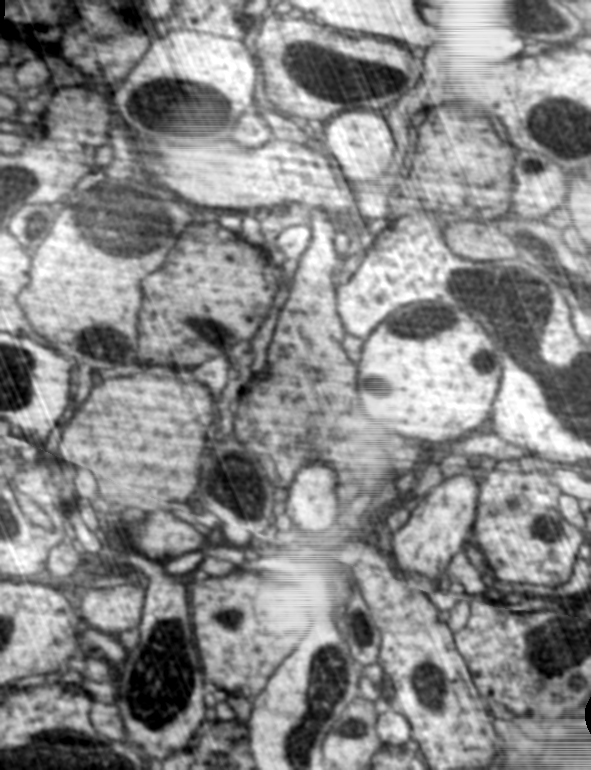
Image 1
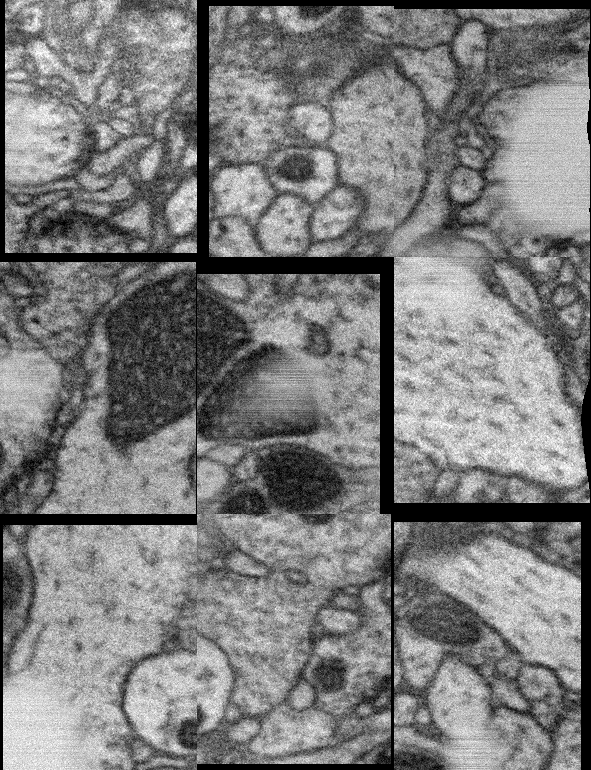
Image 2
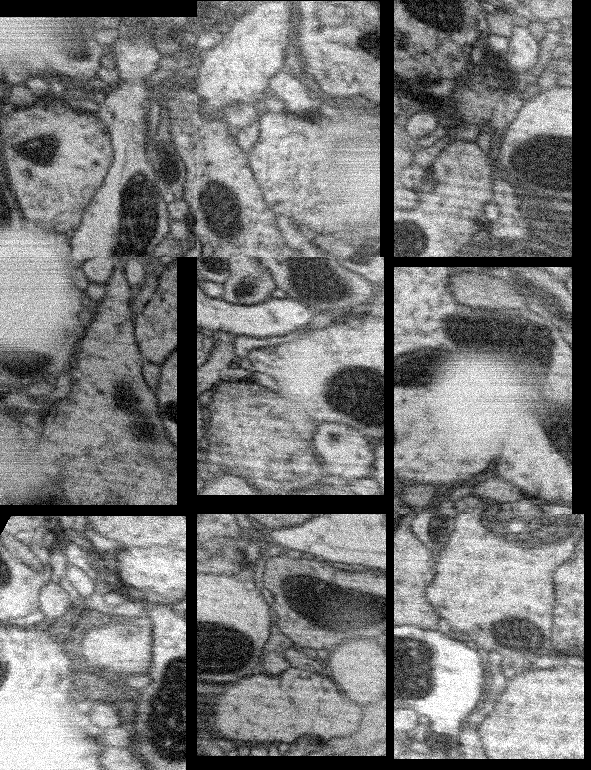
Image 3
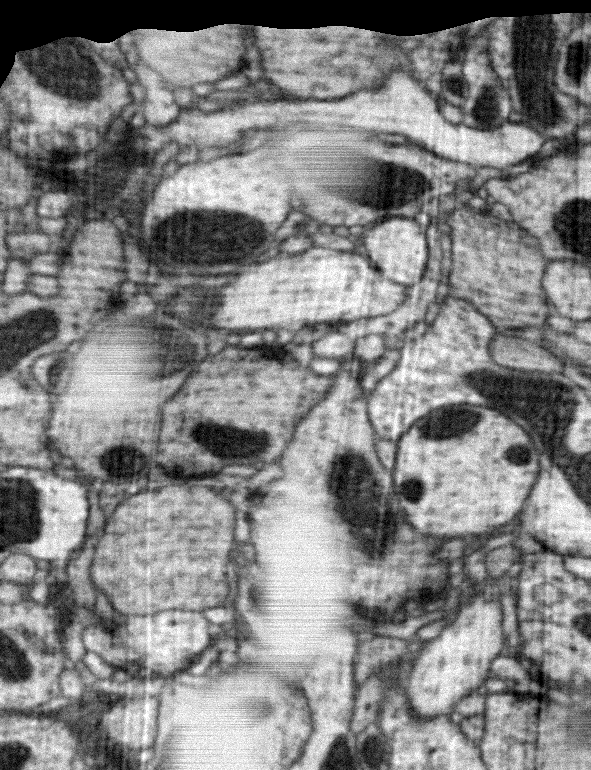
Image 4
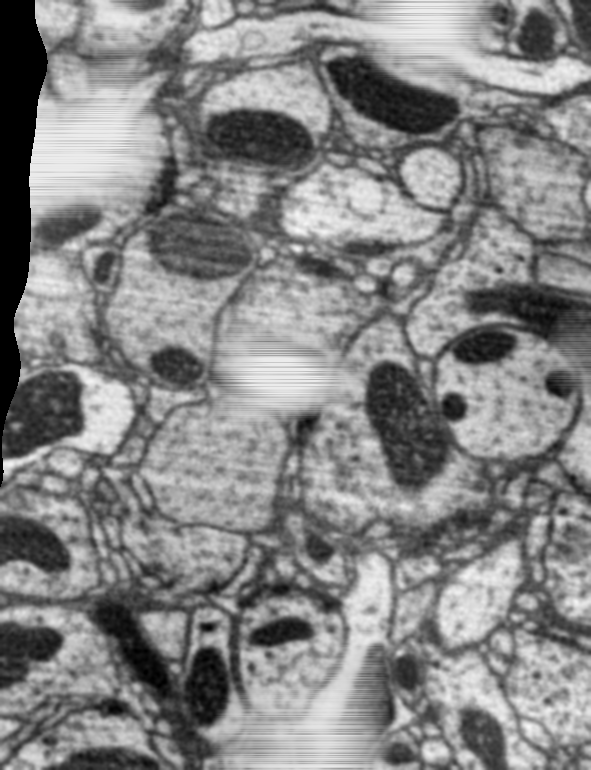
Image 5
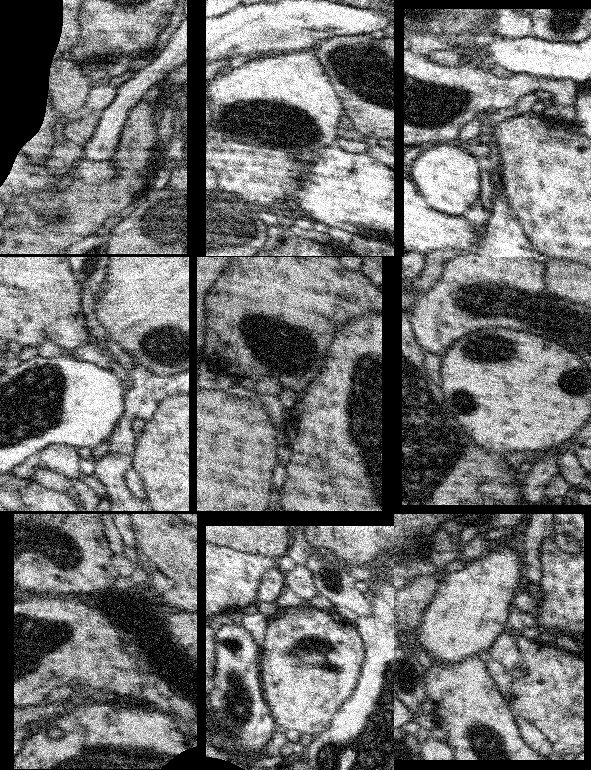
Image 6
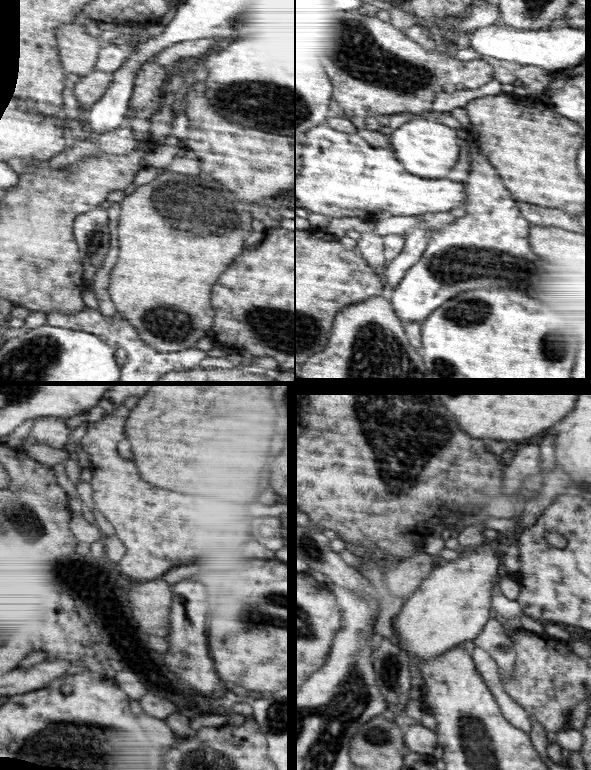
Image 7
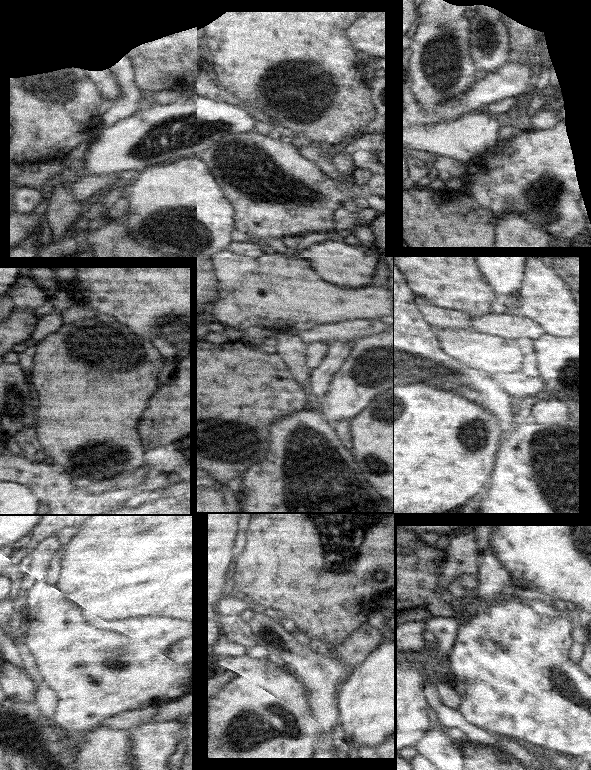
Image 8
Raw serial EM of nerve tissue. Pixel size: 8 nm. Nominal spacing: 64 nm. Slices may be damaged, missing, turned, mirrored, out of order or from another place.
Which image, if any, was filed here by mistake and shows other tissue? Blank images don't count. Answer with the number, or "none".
2

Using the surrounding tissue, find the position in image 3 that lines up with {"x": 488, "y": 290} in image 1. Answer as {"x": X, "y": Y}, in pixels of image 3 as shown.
{"x": 490, "y": 338}

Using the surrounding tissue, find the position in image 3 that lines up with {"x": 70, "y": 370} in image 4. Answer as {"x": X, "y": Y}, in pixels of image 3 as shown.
{"x": 454, "y": 530}

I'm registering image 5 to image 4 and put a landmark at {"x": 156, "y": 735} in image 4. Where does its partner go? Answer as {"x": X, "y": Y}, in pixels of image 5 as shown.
{"x": 183, "y": 646}

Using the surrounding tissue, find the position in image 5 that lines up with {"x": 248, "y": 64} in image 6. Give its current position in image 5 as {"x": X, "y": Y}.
{"x": 244, "y": 75}

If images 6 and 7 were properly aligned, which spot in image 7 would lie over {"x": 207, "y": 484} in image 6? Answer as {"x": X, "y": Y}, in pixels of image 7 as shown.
{"x": 199, "y": 450}

